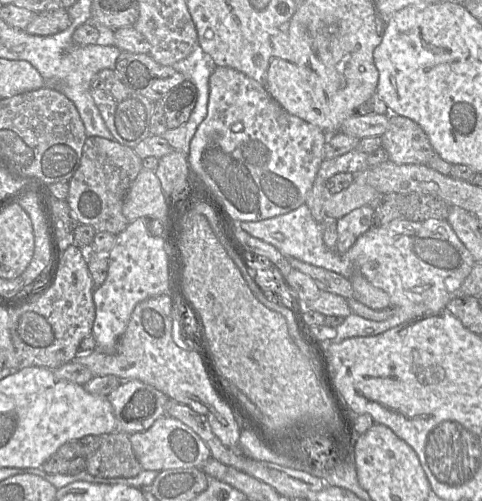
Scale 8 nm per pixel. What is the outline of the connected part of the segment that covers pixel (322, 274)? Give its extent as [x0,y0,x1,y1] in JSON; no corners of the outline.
[285,257,353,299]

